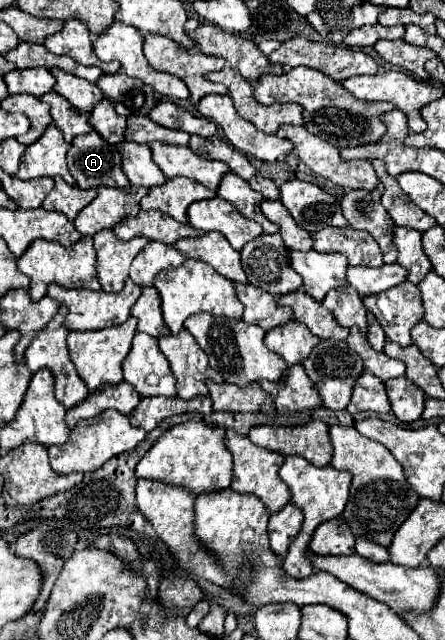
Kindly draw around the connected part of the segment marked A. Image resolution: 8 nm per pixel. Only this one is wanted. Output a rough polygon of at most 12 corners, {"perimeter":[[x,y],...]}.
{"perimeter":[[95,131],[73,139],[67,163],[81,189],[125,189],[117,147]]}

